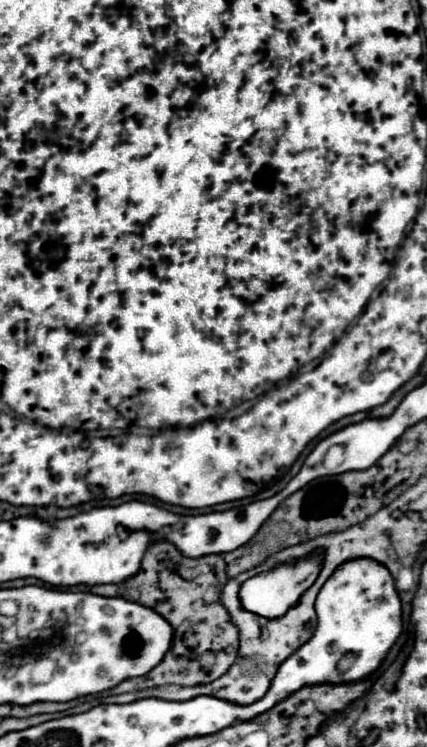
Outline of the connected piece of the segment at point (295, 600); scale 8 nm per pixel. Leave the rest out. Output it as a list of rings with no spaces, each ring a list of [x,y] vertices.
[[[317,549],[317,551],[313,551],[311,555],[307,555],[303,559],[297,559],[293,563],[281,563],[281,565],[269,569],[269,571],[263,571],[255,577],[249,577],[239,589],[241,607],[245,611],[255,613],[255,615],[265,617],[265,619],[283,617],[291,607],[299,605],[303,593],[317,581],[319,573],[323,569],[323,559],[325,559],[323,549]]]

